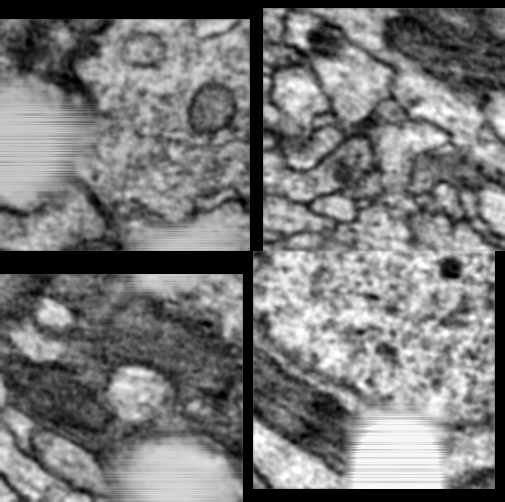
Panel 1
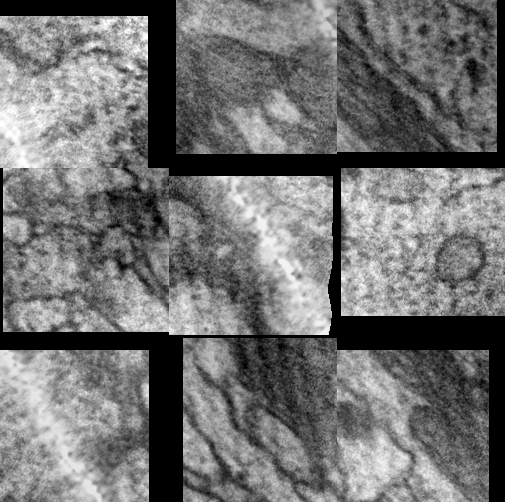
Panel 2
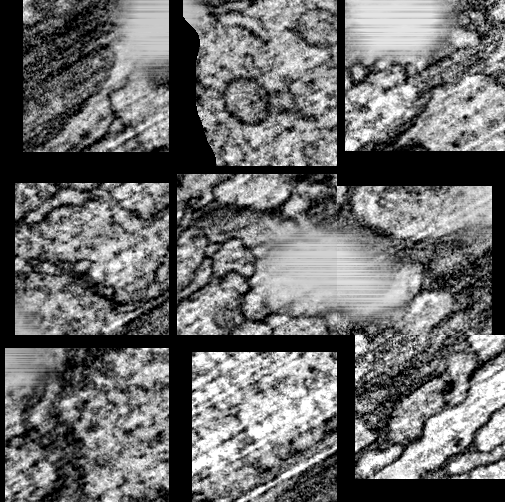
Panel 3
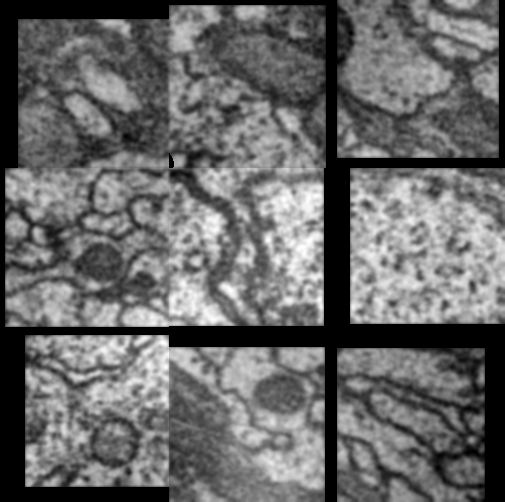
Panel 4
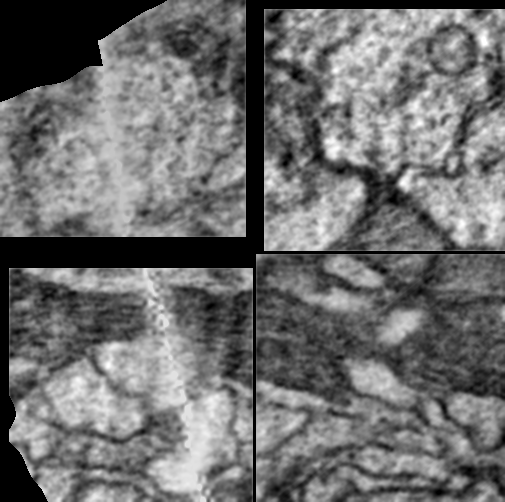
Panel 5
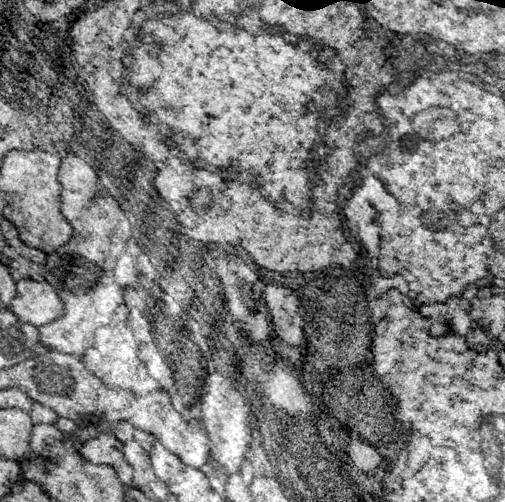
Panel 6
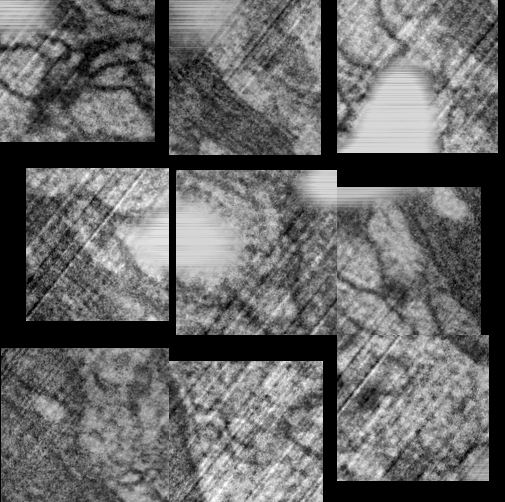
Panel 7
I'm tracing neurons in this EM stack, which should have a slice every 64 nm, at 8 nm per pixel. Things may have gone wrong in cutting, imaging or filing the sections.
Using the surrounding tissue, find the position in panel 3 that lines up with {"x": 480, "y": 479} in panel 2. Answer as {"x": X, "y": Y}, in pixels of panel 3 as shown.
{"x": 39, "y": 112}

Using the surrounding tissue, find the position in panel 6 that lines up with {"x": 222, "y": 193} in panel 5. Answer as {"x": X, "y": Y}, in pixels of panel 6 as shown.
{"x": 246, "y": 190}

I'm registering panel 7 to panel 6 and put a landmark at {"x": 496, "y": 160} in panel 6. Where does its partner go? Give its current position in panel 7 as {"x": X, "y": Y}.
{"x": 458, "y": 401}

